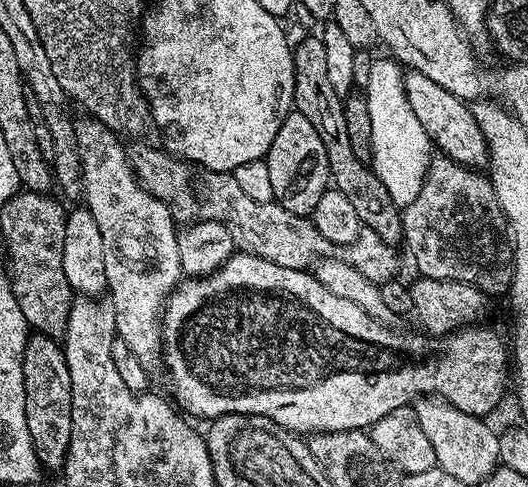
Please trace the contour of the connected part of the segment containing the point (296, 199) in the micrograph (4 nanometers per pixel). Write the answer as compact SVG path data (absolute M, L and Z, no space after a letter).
M294 110L288 112L285 122L281 122L281 130L277 130L277 138L273 138L269 146L265 159L273 185L274 203L280 204L294 216L310 217L321 194L325 194L332 183L329 154L325 154L325 142L321 142L317 126L313 126L313 122L305 118L305 114Z

